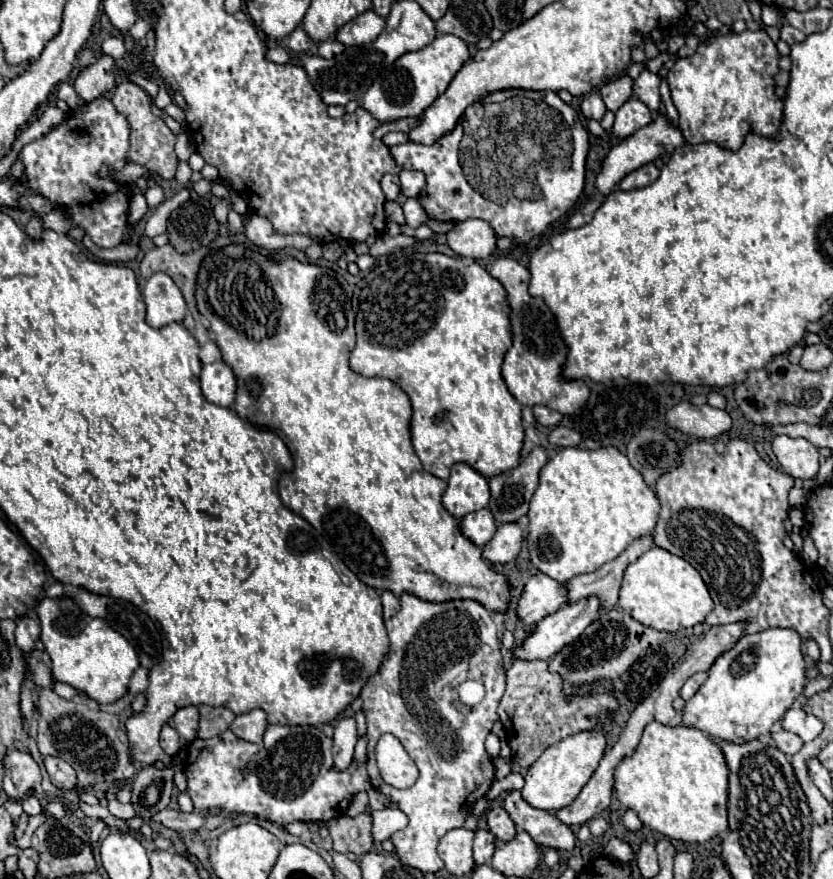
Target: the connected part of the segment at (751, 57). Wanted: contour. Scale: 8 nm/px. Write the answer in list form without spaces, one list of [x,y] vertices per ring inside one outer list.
[[[765,31],[727,33],[699,45],[693,57],[677,59],[667,75],[673,105],[679,111],[679,129],[687,143],[717,141],[737,151],[749,125],[755,133],[771,137],[781,125],[783,105],[775,95],[773,75],[779,71],[779,53]]]

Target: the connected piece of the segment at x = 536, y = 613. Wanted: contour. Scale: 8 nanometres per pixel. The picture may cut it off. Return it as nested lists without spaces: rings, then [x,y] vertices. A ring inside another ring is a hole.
[[[537,573],[525,583],[523,595],[517,603],[517,619],[525,625],[533,625],[555,613],[561,607],[561,601],[565,601],[565,585]]]

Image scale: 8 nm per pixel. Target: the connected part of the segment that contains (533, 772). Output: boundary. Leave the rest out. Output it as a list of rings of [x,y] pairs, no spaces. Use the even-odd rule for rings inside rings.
[[[581,731],[577,735],[571,735],[549,749],[529,767],[525,775],[525,787],[521,789],[523,799],[543,811],[559,811],[575,801],[583,785],[589,781],[593,771],[597,769],[601,757],[605,751],[605,735],[599,731]]]

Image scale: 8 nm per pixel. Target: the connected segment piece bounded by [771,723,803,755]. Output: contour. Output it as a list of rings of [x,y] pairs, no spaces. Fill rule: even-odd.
[[[779,723],[773,725],[773,729],[771,729],[771,737],[775,739],[777,747],[779,747],[785,755],[795,755],[795,753],[803,747],[803,741],[801,741],[795,733],[785,731]]]

